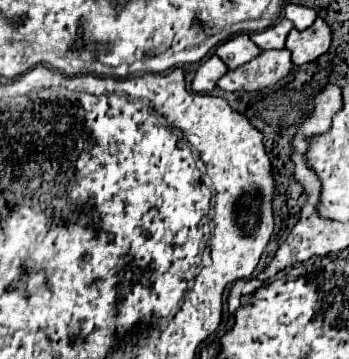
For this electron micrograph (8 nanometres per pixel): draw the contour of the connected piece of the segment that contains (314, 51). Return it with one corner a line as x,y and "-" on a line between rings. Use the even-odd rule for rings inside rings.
317,17
317,21
305,31
293,29
285,41
285,49
291,51
293,65
315,61
329,49
329,45
331,45
331,29
321,17

